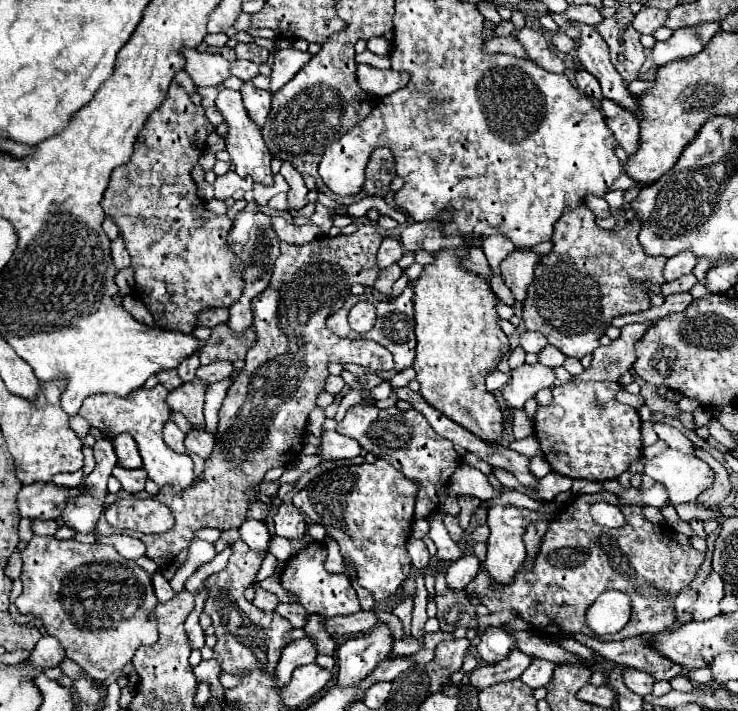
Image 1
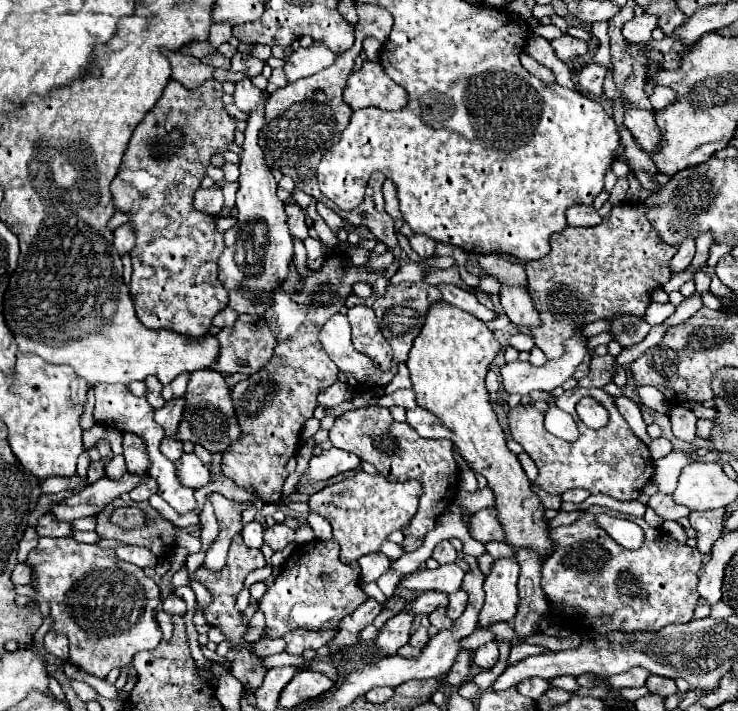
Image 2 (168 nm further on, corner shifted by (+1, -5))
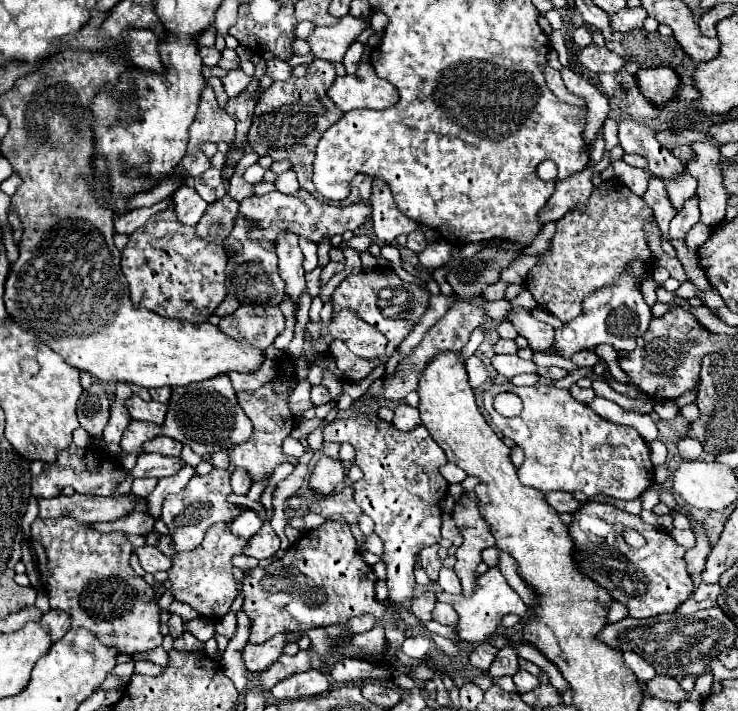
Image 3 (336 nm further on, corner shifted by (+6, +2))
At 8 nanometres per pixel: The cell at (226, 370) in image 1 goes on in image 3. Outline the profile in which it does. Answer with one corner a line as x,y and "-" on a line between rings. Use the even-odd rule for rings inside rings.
215,376
201,384
189,384
187,388
175,388
169,400
167,418
161,426
131,422
121,438
121,450
125,452
141,452
143,442
155,436
169,436
173,440
183,440
183,444
191,446
191,450
199,456
213,454
219,450
229,450
245,440
249,440
253,432
253,424
239,408
235,390
231,386
229,376

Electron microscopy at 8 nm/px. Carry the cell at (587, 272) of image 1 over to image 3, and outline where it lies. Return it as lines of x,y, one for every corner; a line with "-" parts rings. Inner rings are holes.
615,176
611,180
605,180
599,188
593,188
593,196
589,196
589,204
585,204
585,208
573,208
573,212
567,212
561,220
557,220
557,232
553,236
553,250
545,254
541,262
529,270
525,288
533,294
533,298
543,310
557,316
561,322
571,322
581,312
583,298
611,284
617,278
617,274
623,272
627,262
631,260
651,262
651,252
649,252
645,232
643,232
643,222
647,218
653,218
653,212
645,204
643,198
635,196

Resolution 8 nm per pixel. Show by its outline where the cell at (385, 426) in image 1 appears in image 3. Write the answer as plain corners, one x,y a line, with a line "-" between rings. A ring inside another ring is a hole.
365,412
351,414
349,418
331,422
323,438
327,442
349,442
355,448
353,464
363,470
363,478
355,482
353,498
375,522
375,532
383,540
383,562
387,566
389,600
407,604
415,590
415,564
421,548
439,542
441,532
441,508
439,500
447,496
449,484
439,474
439,466
447,464
447,458
423,424
409,432
393,428
393,424
367,416

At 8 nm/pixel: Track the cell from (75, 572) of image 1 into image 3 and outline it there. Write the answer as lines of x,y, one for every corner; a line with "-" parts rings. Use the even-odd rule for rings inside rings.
71,516
61,518
37,518
31,524
31,544
37,556
37,570
39,578
47,590
51,608
65,610
71,614
71,628
87,628
95,636
99,636
105,644
117,646
121,654
137,654
147,652
163,642
163,634
159,632
159,614
161,608
157,606
153,588
135,574
129,566
129,556
133,552
131,542
127,540
125,532
97,532
91,524
81,524

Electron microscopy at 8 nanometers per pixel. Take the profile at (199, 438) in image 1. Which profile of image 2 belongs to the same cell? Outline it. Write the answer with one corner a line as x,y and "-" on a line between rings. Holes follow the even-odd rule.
184,453
180,461
176,461
176,469
178,469
178,477
184,485
198,489
204,487
210,481
210,471
208,467
198,459
196,453

